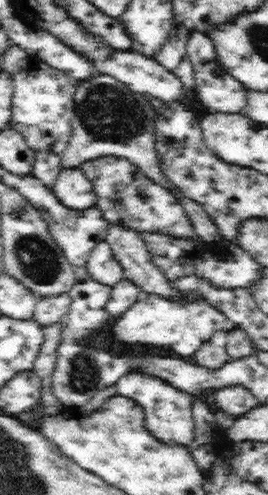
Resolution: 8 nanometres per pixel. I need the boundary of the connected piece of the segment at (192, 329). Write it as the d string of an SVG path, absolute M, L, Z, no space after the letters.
M174 288L174 291L177 291L177 296L145 294L145 297L120 315L117 324L113 324L113 338L117 343L165 348L165 352L173 350L190 359L201 344L209 341L215 332L230 328L227 315L219 308L211 306L205 296L189 296L176 289Z

